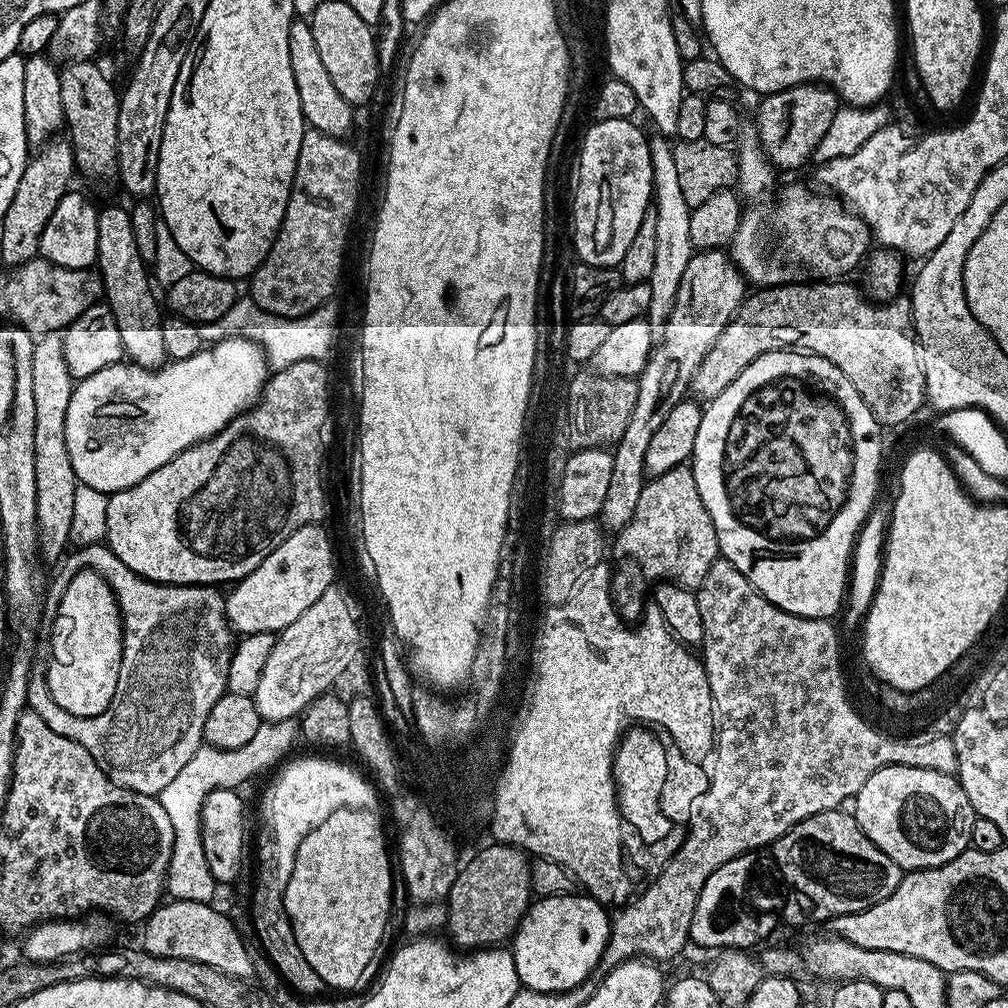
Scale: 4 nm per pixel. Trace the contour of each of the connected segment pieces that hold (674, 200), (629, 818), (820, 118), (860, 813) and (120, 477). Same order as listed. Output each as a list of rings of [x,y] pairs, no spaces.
[[[656,134],[649,139],[648,149],[652,163],[652,195],[656,213],[656,233],[654,234],[654,274],[650,274],[647,282],[650,286],[650,310],[646,319],[653,329],[660,330],[668,320],[670,310],[674,306],[674,298],[678,294],[678,286],[682,282],[682,273],[694,254],[690,242],[692,209],[689,208],[678,183],[678,170],[674,163],[672,144],[665,137]]]
[[[634,726],[628,729],[621,737],[617,745],[615,758],[612,760],[612,775],[616,784],[616,801],[619,803],[619,812],[625,825],[636,830],[635,835],[641,840],[643,845],[652,845],[659,842],[662,838],[673,833],[674,825],[666,818],[666,814],[661,811],[659,796],[664,788],[664,780],[667,776],[667,745],[662,744],[661,740],[653,729],[644,726]]]
[[[817,83],[795,84],[792,88],[773,90],[761,100],[764,101],[754,117],[756,133],[760,136],[762,150],[777,170],[800,168],[809,163],[818,142],[826,138],[826,130],[830,130],[834,114],[842,107],[840,97],[831,88]]]
[[[891,764],[866,778],[866,786],[856,793],[858,810],[855,816],[860,829],[868,835],[870,842],[878,846],[902,870],[937,868],[963,852],[968,851],[972,839],[970,830],[974,826],[977,814],[966,798],[959,779],[950,773],[940,773],[934,769],[920,769],[914,766]]]
[[[243,336],[220,338],[215,343],[213,348],[201,348],[194,358],[174,360],[163,368],[143,368],[131,362],[111,364],[73,387],[70,406],[66,406],[66,450],[70,450],[70,466],[74,466],[79,483],[105,494],[126,490],[180,452],[217,436],[235,416],[256,405],[270,375],[263,350]]]

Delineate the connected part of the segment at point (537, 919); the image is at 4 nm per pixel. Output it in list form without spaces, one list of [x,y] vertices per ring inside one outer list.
[[[587,894],[566,896],[545,896],[537,899],[522,918],[515,936],[510,941],[510,951],[518,978],[523,987],[539,992],[569,992],[589,979],[588,975],[601,967],[604,951],[608,945],[610,916],[605,905],[593,900]]]

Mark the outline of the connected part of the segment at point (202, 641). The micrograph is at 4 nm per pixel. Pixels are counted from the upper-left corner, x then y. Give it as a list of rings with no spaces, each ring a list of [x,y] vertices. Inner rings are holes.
[[[104,542],[86,544],[72,551],[69,551],[63,557],[62,563],[59,565],[59,567],[61,566],[61,581],[67,582],[76,572],[84,569],[92,570],[109,584],[119,604],[120,618],[123,624],[123,644],[121,646],[121,669],[118,670],[117,689],[114,690],[113,701],[110,702],[109,708],[103,710],[102,714],[98,714],[96,717],[75,717],[74,714],[67,713],[66,710],[58,706],[57,702],[54,702],[47,686],[46,676],[39,671],[33,670],[30,674],[30,686],[28,687],[28,708],[34,714],[38,714],[38,718],[42,718],[42,722],[46,722],[46,726],[50,726],[50,730],[63,734],[66,738],[74,738],[74,742],[86,746],[86,750],[90,750],[92,757],[99,764],[104,765],[109,778],[115,784],[134,790],[138,794],[159,797],[160,792],[166,790],[166,786],[170,786],[170,782],[174,782],[174,778],[178,778],[178,770],[182,770],[182,766],[186,766],[186,762],[190,762],[190,758],[194,758],[194,754],[205,743],[204,727],[206,726],[206,718],[210,718],[210,710],[214,710],[214,702],[218,702],[218,698],[224,696],[228,687],[228,671],[230,670],[234,651],[234,639],[232,640],[234,629],[228,623],[225,593],[219,587],[206,584],[156,584],[153,580],[147,580],[138,574],[134,574],[134,570],[130,570],[130,566],[122,563],[118,559],[118,554],[111,552],[107,543]]]

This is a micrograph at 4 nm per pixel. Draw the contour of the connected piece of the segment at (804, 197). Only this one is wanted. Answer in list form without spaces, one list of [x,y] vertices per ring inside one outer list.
[[[788,184],[782,188],[773,204],[752,206],[741,215],[730,255],[745,281],[749,285],[756,284],[752,286],[775,286],[791,281],[793,276],[788,264],[795,260],[809,268],[816,278],[844,278],[851,268],[859,269],[866,256],[864,247],[868,240],[870,244],[864,221],[839,199],[819,191],[811,192],[804,184]]]

